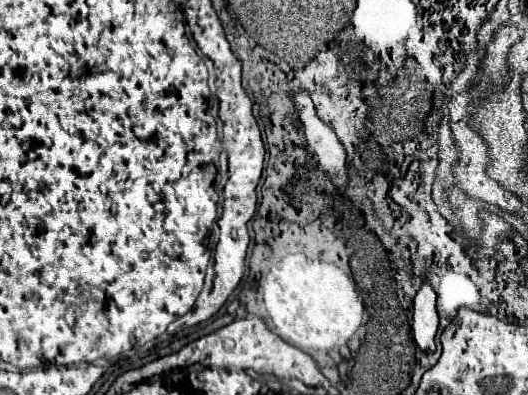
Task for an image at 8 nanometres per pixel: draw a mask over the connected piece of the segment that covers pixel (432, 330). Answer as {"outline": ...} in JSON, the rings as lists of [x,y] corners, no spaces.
{"outline":[[[425,280],[413,300],[413,326],[411,328],[413,328],[415,344],[427,354],[435,352],[435,334],[439,326],[435,300],[437,300],[437,294],[433,292],[431,284]]]}

